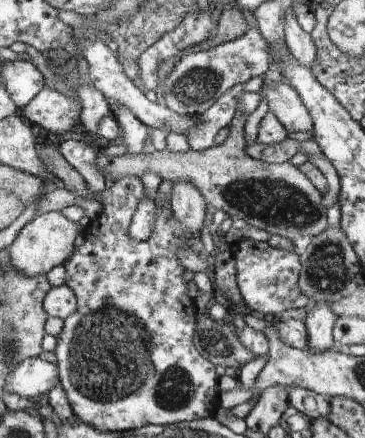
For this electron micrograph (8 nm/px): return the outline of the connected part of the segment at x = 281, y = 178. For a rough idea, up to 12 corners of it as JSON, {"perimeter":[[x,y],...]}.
{"perimeter":[[238,110],[205,150],[113,156],[113,183],[148,171],[302,246],[329,227],[323,193],[292,163],[244,150]]}

